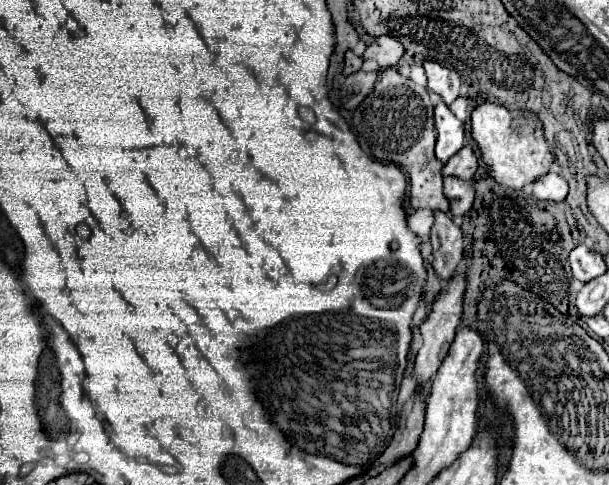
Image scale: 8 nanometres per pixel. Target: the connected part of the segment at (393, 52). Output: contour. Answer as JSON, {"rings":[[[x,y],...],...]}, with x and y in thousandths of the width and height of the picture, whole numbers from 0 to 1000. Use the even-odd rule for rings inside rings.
{"rings":[[[622,74],[612,91],[603,95],[603,103],[596,107],[596,124],[612,120],[626,140],[639,140],[649,136],[652,124],[662,115],[662,95],[642,78],[642,74]]]}

